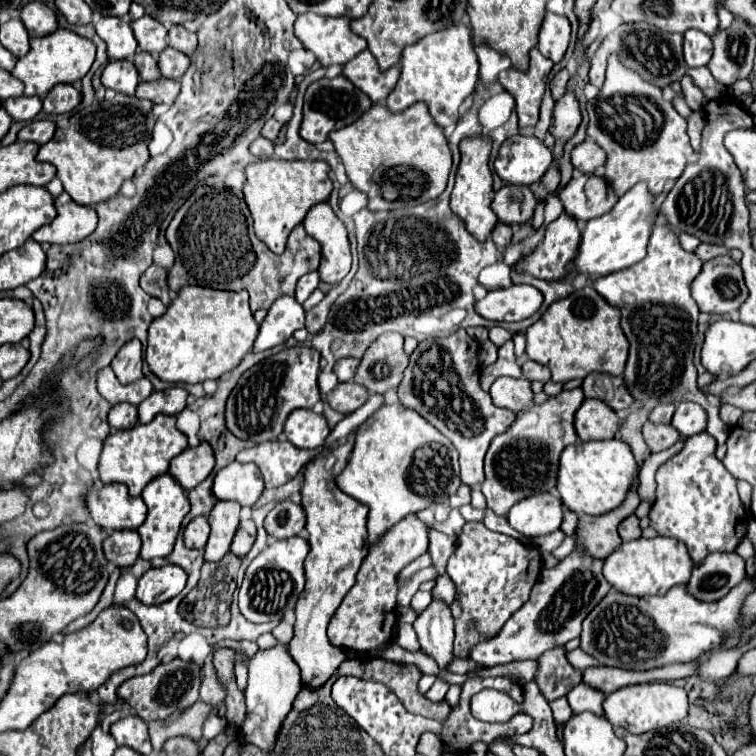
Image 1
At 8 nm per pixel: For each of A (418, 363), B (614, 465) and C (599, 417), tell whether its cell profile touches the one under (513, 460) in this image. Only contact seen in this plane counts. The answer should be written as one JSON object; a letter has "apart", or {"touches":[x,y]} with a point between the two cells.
{"A":{"touches":[490,444]},"B":{"touches":[558,461]},"C":{"touches":[573,420]}}

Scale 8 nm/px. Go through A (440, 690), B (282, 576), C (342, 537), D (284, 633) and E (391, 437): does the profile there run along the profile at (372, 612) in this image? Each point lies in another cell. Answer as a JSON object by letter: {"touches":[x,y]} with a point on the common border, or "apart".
{"A":"apart","B":"apart","C":{"touches":[340,604]},"D":"apart","E":{"touches":[392,527]}}

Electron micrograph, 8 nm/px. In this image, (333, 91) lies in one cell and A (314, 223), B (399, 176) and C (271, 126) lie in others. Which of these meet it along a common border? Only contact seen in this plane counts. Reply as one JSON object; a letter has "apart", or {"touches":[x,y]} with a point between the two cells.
{"A":"apart","B":{"touches":[350,123]},"C":"apart"}

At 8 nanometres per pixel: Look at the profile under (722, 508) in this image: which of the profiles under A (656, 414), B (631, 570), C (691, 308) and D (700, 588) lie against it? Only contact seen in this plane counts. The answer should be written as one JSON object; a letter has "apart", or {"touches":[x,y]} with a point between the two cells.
{"A":"apart","B":{"touches":[682,543]},"C":{"touches":[712,436]},"D":{"touches":[712,552]}}

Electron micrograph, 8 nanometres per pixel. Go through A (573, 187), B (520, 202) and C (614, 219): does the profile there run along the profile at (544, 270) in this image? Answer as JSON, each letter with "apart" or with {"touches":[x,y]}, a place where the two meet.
{"A":{"touches":[573,217]},"B":"apart","C":{"touches":[578,244]}}

